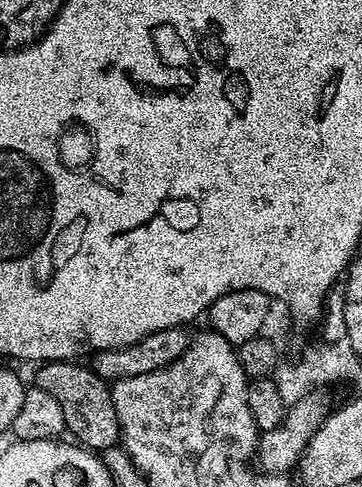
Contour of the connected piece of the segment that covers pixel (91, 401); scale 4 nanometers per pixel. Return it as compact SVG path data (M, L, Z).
M54 360L39 365L35 387L54 394L62 406L62 418L67 435L89 450L103 450L120 444L118 414L114 414L114 402L109 381L104 380L91 367L83 368L83 363Z

